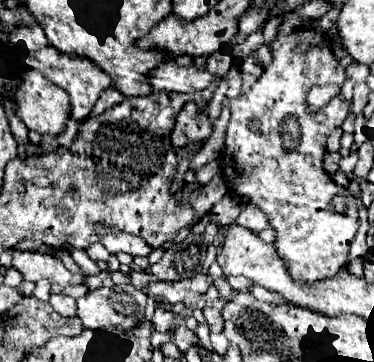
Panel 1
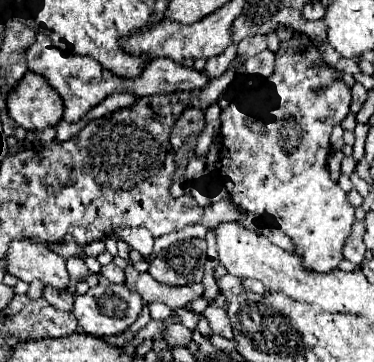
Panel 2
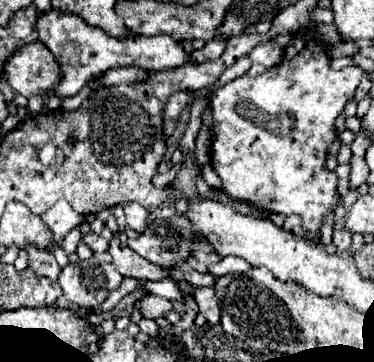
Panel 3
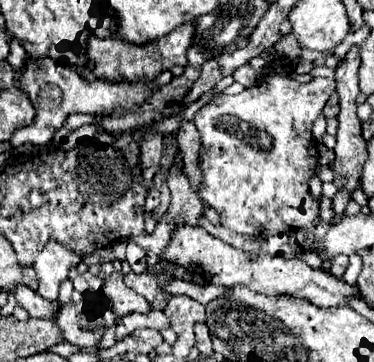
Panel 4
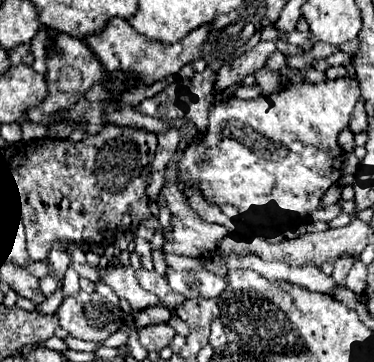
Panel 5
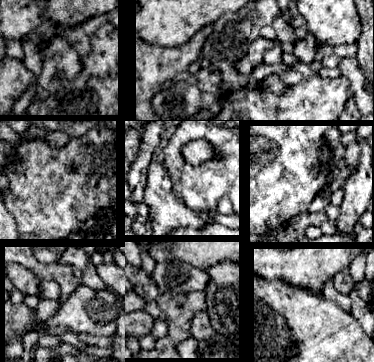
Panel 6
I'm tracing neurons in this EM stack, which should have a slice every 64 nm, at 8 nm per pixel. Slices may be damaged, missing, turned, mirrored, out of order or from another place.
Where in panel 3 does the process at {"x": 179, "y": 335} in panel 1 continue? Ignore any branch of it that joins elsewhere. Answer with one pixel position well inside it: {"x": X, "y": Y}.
{"x": 153, "y": 307}

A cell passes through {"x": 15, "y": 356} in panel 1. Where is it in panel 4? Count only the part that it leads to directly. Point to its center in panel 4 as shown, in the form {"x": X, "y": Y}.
{"x": 1, "y": 345}

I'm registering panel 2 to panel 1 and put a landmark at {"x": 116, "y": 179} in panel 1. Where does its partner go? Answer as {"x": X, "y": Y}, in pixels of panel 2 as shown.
{"x": 117, "y": 174}

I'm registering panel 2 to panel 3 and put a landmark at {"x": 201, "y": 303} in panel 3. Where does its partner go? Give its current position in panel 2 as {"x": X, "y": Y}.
{"x": 211, "y": 324}

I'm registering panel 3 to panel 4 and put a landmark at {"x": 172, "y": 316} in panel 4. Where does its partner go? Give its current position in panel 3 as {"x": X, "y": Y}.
{"x": 175, "y": 283}

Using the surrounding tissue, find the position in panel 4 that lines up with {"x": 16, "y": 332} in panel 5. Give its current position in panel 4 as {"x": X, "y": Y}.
{"x": 14, "y": 342}

